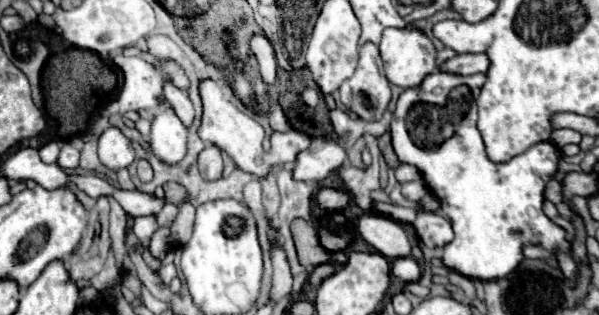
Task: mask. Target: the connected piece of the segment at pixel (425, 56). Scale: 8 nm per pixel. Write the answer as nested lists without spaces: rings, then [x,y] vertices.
[[[386,29],[382,33],[380,41],[380,55],[384,61],[384,71],[390,83],[408,89],[408,87],[418,87],[426,75],[430,75],[436,69],[436,49],[432,41],[416,31],[416,29]]]

